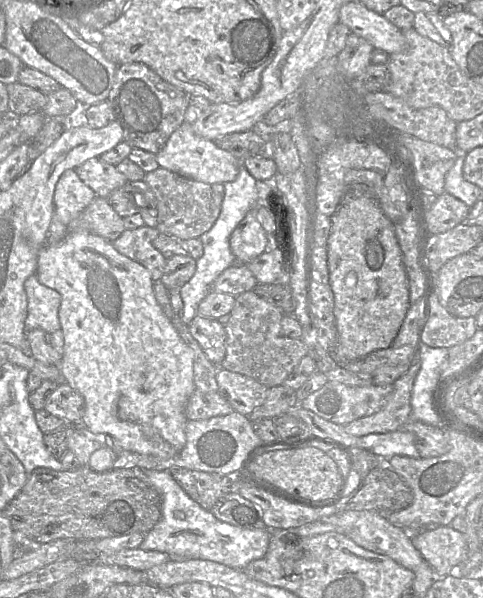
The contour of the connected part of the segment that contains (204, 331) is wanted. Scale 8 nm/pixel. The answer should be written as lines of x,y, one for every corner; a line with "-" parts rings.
196,315
188,324
188,329
199,343
206,357
219,366
226,354
226,332
217,320

